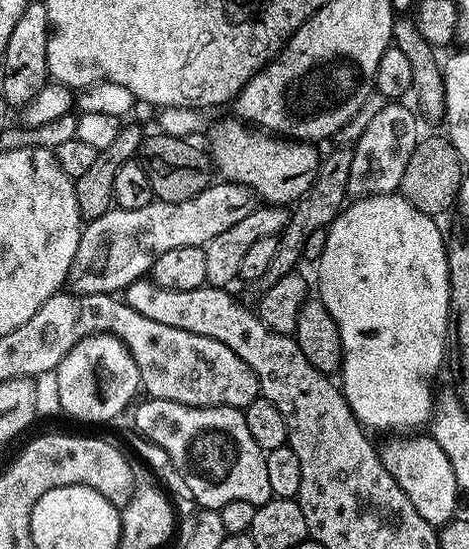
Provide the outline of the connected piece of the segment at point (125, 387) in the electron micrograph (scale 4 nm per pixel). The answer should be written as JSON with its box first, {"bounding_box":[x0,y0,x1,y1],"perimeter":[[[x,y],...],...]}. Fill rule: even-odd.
{"bounding_box":[54,334,141,422],"perimeter":[[[94,334],[81,340],[81,344],[74,346],[65,360],[61,360],[54,378],[60,408],[69,417],[80,418],[83,422],[107,422],[117,417],[127,405],[130,407],[136,401],[135,393],[141,390],[133,356],[127,351],[127,345],[111,334]]]}

